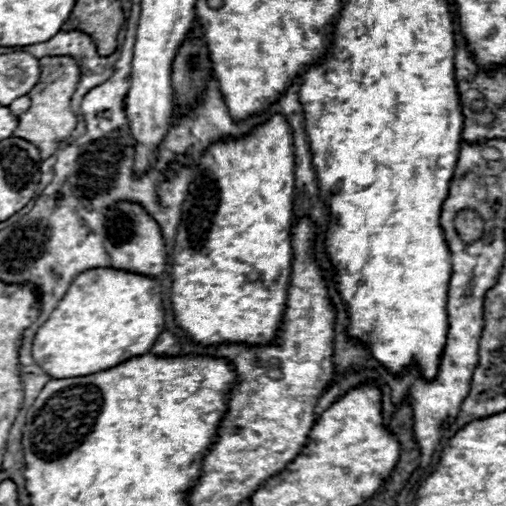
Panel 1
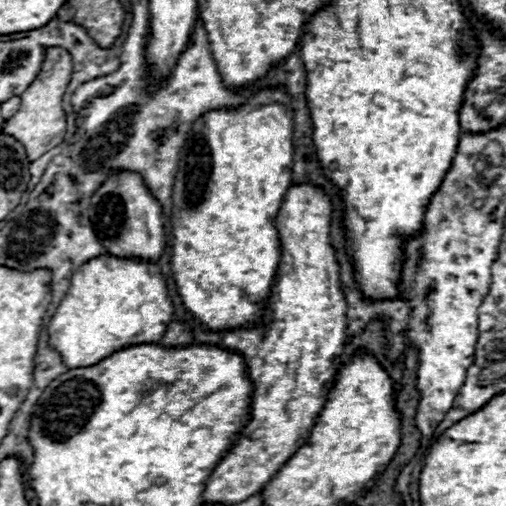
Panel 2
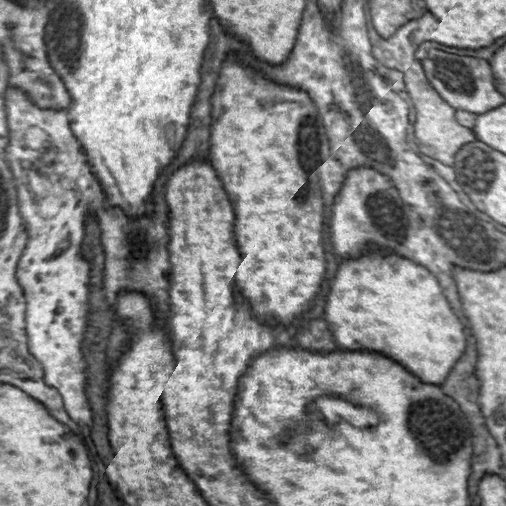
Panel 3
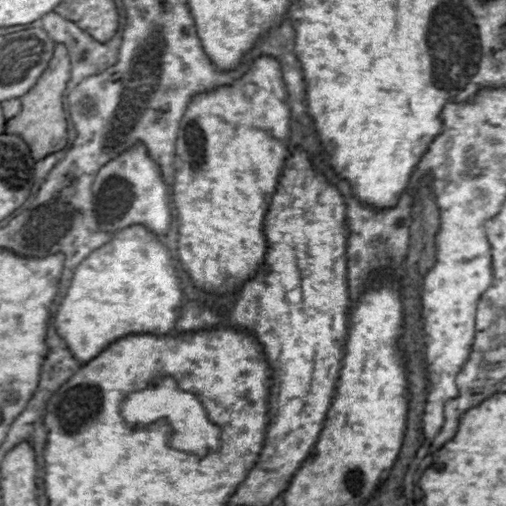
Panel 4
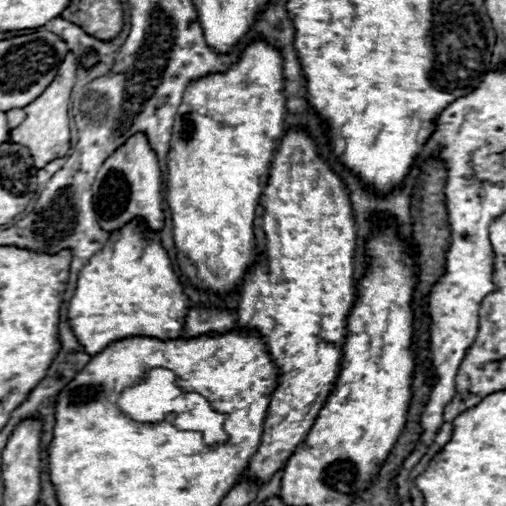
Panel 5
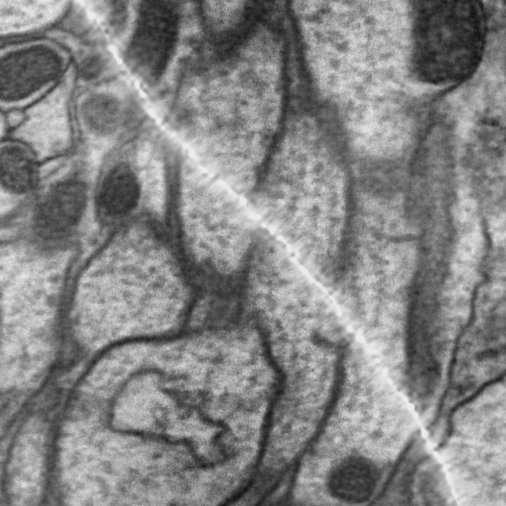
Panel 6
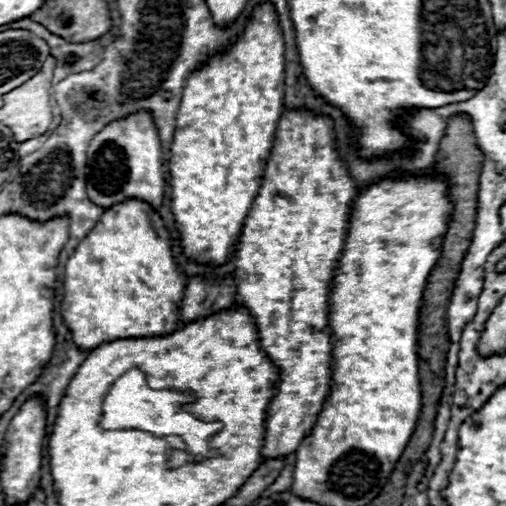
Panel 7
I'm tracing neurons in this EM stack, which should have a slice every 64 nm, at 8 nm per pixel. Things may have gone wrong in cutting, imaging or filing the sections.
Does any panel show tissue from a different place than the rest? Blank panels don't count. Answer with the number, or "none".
none

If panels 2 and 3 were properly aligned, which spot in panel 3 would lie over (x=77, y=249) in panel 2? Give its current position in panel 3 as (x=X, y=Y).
(x=427, y=254)

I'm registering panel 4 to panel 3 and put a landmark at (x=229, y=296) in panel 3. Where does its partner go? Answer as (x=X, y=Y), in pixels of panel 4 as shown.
(x=277, y=285)

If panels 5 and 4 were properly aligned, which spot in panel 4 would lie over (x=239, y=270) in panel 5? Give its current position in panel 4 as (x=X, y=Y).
(x=240, y=261)

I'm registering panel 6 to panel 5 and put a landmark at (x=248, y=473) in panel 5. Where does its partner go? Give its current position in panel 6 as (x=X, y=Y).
(x=247, y=484)

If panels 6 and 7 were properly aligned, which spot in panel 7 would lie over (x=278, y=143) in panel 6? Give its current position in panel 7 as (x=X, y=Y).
(x=275, y=156)

